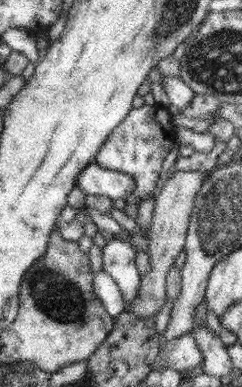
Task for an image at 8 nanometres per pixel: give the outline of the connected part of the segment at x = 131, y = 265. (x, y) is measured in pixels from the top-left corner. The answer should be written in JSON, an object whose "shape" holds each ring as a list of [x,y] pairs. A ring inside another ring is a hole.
{"shape":[[[114,236],[102,249],[102,270],[116,282],[124,304],[132,305],[140,292],[141,274],[136,268],[136,250],[128,241]]]}

